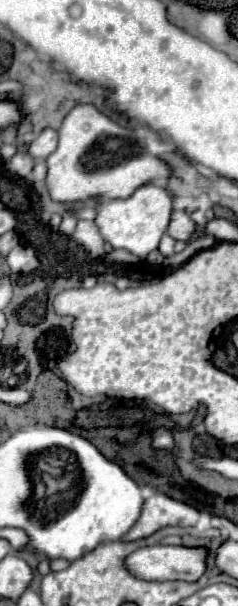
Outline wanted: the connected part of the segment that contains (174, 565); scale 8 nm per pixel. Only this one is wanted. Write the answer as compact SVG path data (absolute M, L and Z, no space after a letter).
M145 546L125 558L127 570L141 580L197 582L205 572L205 548Z

